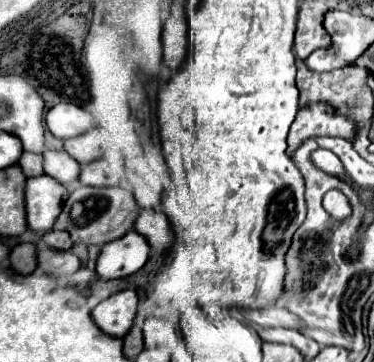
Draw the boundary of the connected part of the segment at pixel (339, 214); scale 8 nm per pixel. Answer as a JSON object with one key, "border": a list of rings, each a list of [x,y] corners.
{"border":[[[337,189],[325,193],[325,197],[323,197],[323,207],[325,207],[325,211],[327,211],[335,221],[345,221],[345,219],[349,219],[349,217],[351,217],[351,211],[353,211],[351,205],[349,205],[349,199],[347,199],[341,191],[337,191]]]}

